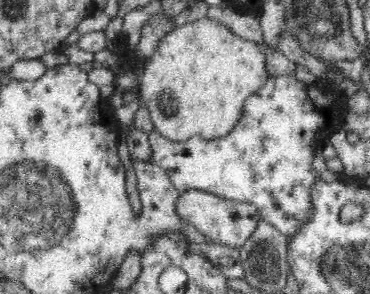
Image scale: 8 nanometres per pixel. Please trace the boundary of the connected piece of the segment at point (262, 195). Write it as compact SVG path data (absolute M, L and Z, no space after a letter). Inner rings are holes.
M271 75L267 84L246 100L243 106L244 116L237 122L236 128L223 139L195 136L176 142L153 131L148 134L149 145L153 151L148 162L164 168L180 194L187 190L203 190L225 199L255 205L261 218L275 226L288 240L306 215L313 182L320 179L313 169L317 149L322 142L330 139L331 133L344 132L345 114L348 110L346 101L335 88L323 83L324 88L329 90L332 97L325 97L317 82L306 85L292 75Z

